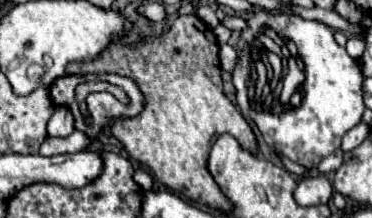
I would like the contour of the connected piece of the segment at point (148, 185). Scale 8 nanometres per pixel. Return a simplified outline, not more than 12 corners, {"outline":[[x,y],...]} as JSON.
{"outline":[[137,169],[133,173],[135,181],[141,189],[151,191],[153,179],[147,171]]}

